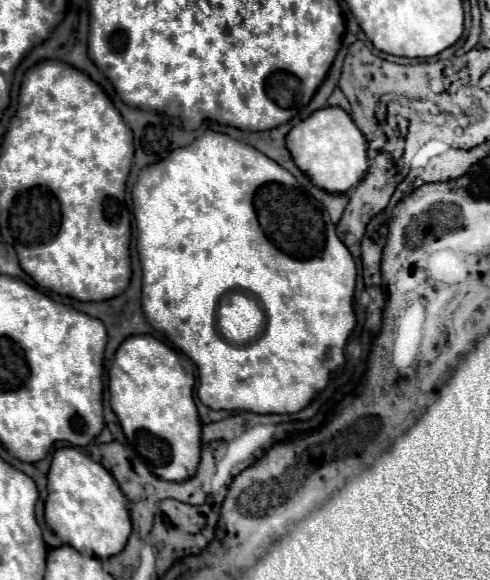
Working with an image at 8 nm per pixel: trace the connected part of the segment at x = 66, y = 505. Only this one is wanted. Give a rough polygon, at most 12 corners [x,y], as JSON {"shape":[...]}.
{"shape":[[57,449],[45,521],[99,559],[131,533],[127,497],[101,463]]}

